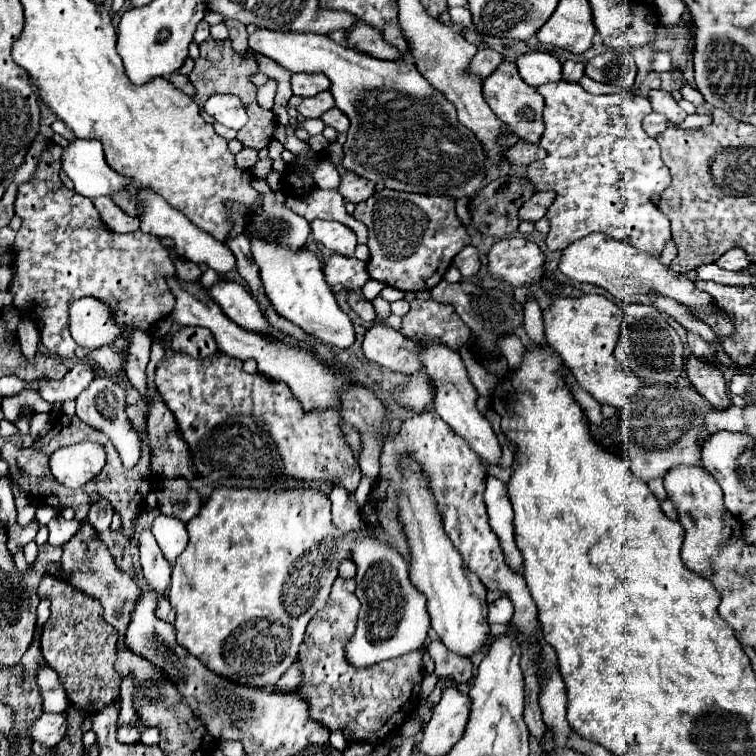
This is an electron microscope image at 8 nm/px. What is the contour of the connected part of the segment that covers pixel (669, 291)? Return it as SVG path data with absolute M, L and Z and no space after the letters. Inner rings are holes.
M593 232L577 242L573 242L569 248L563 250L563 256L559 260L559 270L571 278L573 282L589 282L595 284L607 292L611 292L615 298L628 304L628 295L645 297L647 294L657 294L665 298L677 300L687 312L691 312L697 320L707 324L717 338L727 338L735 334L733 316L723 312L713 304L711 294L705 294L699 290L693 280L689 280L685 274L673 272L669 266L661 264L659 256L645 254L643 250L637 250L629 242L615 240L603 232Z

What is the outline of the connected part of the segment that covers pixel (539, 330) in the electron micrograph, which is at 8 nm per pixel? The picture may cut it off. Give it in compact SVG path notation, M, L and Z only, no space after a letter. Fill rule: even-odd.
M535 298L525 300L525 330L531 342L535 344L545 344L545 332L543 332L543 318L541 318L541 308Z

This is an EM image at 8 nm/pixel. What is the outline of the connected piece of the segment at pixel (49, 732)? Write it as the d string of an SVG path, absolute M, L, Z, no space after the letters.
M43 712L41 718L31 726L31 736L43 746L57 746L57 742L65 738L65 722L65 714Z

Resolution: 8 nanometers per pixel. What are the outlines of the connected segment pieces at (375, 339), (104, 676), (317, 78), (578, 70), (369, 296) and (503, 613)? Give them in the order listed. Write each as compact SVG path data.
M375 324L369 328L363 340L363 352L371 362L377 362L393 372L417 374L421 370L417 346L389 326Z
M45 574L39 586L43 586L43 594L51 600L51 618L43 626L41 636L43 658L57 672L69 702L79 710L97 712L111 704L123 680L113 668L117 658L117 630L103 620L101 604L69 582Z
M293 74L291 76L291 86L293 86L293 94L307 98L313 96L321 90L329 90L329 80L325 74Z
M565 62L563 64L563 80L571 80L571 82L579 82L579 78L585 74L583 70L585 66L581 62Z
M369 279L362 289L363 295L367 300L373 300L377 295L381 293L384 287L385 284L377 282L373 279Z
M499 598L495 602L489 604L489 616L487 616L487 622L493 624L493 622L499 622L499 624L507 624L513 616L513 604L509 598Z

